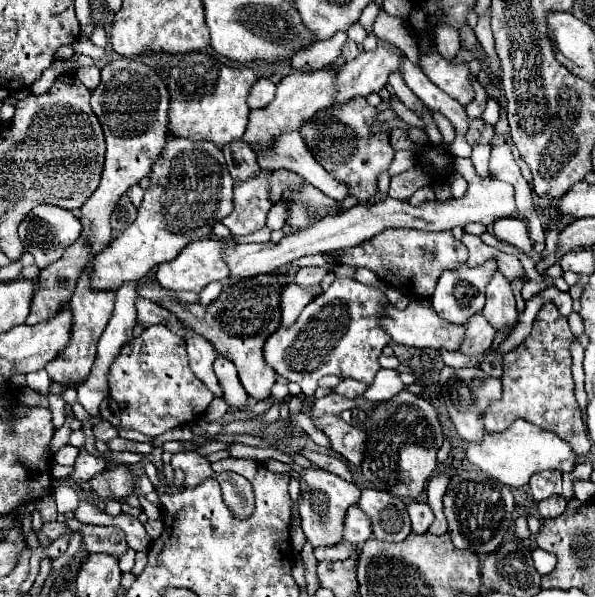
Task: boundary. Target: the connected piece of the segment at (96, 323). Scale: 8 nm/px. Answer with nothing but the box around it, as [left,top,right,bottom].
[46,267,114,383]

